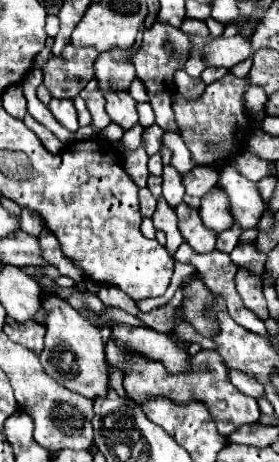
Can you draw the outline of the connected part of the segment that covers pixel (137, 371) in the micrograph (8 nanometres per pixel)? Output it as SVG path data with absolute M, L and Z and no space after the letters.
M110 336L110 340L106 342L106 364L122 370L124 390L130 394L130 398L136 404L146 404L150 398L158 398L158 396L170 398L176 404L204 402L222 436L232 434L242 424L258 422L260 412L258 412L256 398L244 396L238 388L234 388L228 382L228 376L226 376L228 370L226 370L222 358L214 350L200 350L196 356L192 356L190 364L194 366L194 370L190 370L190 374L168 374L166 368L162 366L162 362L148 362L148 358L144 358L142 354L124 352L114 342L114 336Z

